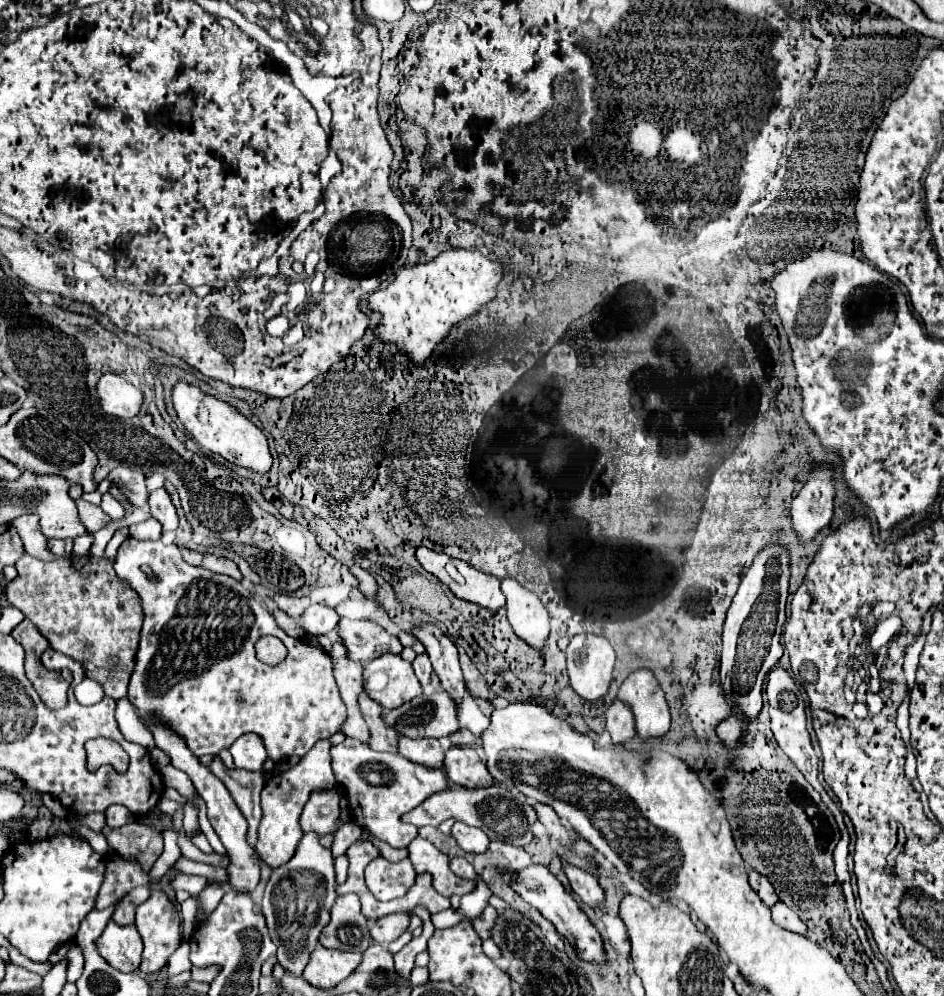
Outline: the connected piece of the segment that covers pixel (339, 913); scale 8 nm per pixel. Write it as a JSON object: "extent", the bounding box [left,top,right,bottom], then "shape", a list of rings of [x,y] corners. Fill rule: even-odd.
{"extent":[320,894,372,952],"shape":[[[356,894],[336,898],[330,922],[320,934],[320,944],[344,952],[364,952],[372,944],[368,920],[360,912],[360,900]]]}

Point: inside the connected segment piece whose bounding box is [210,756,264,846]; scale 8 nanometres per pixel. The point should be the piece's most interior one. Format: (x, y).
(245, 786)

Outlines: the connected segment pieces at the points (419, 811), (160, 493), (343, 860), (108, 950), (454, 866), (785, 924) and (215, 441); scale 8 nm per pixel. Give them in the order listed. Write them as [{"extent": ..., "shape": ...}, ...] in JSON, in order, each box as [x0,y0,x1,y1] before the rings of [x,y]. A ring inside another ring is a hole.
[{"extent":[404,786,536,846],"shape":[[[490,786],[490,788],[448,788],[446,792],[438,792],[434,796],[430,796],[428,800],[424,800],[416,810],[408,812],[404,816],[406,822],[422,828],[422,826],[440,826],[444,820],[454,818],[460,820],[468,826],[476,826],[480,830],[484,830],[490,840],[496,842],[506,842],[512,846],[528,846],[534,838],[532,826],[536,822],[536,814],[532,804],[526,800],[526,796],[522,792],[518,792],[516,788],[498,788],[498,786]]]},{"extent":[150,488,178,532],"shape":[[[158,488],[150,492],[150,510],[152,510],[152,516],[162,524],[164,532],[178,528],[178,514],[166,488]]]},{"extent":[334,854,348,884],"shape":[[[346,854],[338,856],[334,860],[334,864],[336,864],[336,882],[342,884],[346,880],[346,872],[348,872],[348,858],[346,858]]]},{"extent":[96,920,142,972],"shape":[[[114,920],[108,922],[100,938],[96,940],[100,956],[120,972],[134,972],[142,960],[142,940],[136,926],[120,926]]]},{"extent":[450,858,476,880],"shape":[[[452,858],[450,860],[450,870],[460,876],[460,878],[468,878],[468,880],[474,880],[476,878],[476,872],[472,868],[470,862],[466,862],[464,858]]]},{"extent":[770,900,806,934],"shape":[[[778,900],[770,910],[772,910],[772,920],[774,920],[778,926],[782,926],[782,928],[786,928],[786,930],[790,930],[790,932],[806,934],[806,926],[802,924],[802,920],[800,920],[784,902]]]},{"extent":[172,380,272,472],"shape":[[[178,380],[172,388],[172,404],[178,414],[178,420],[184,424],[184,428],[196,438],[200,446],[204,446],[210,452],[216,452],[224,456],[228,462],[236,466],[244,466],[256,472],[268,472],[272,466],[272,456],[268,450],[266,436],[260,428],[256,428],[242,412],[238,412],[234,406],[230,406],[224,400],[218,400],[212,394],[204,394],[198,386]]]}]

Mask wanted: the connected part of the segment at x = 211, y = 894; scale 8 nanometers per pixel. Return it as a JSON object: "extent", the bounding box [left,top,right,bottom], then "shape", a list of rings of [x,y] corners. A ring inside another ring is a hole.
{"extent":[199,886,230,914],"shape":[[[214,886],[206,887],[199,895],[200,906],[206,914],[211,913],[219,904],[222,896],[230,890],[230,886]]]}

